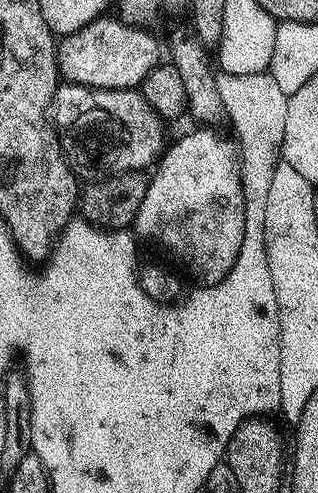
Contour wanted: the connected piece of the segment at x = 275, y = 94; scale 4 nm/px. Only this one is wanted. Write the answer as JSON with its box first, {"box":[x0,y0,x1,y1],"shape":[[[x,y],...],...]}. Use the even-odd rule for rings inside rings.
{"box":[216,72,289,195],"shape":[[[219,72],[216,75],[218,93],[221,94],[225,118],[232,123],[233,136],[237,148],[248,145],[244,139],[252,139],[252,161],[240,160],[240,180],[242,183],[262,183],[262,195],[269,194],[274,169],[282,159],[286,116],[289,113],[288,95],[279,88],[271,72],[260,74],[234,76]],[[246,167],[252,167],[252,179],[246,179]]]}

